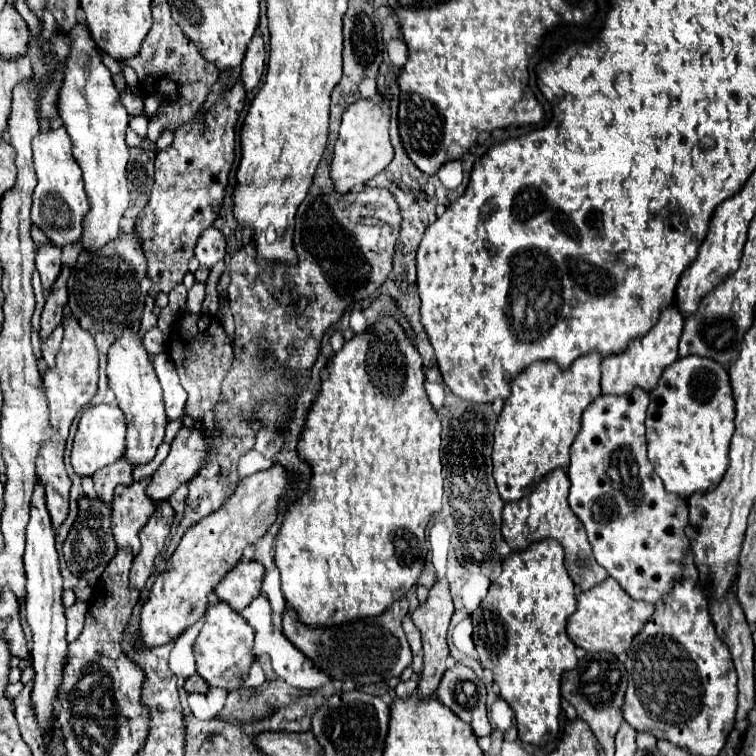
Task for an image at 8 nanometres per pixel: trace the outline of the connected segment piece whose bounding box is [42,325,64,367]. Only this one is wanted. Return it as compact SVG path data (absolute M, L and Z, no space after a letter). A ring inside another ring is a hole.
M58 325L58 327L54 329L54 333L50 335L50 339L46 341L46 345L44 345L44 353L42 353L42 357L44 357L44 361L46 361L48 367L54 367L54 357L56 357L58 349L60 349L62 333L64 333L64 327Z

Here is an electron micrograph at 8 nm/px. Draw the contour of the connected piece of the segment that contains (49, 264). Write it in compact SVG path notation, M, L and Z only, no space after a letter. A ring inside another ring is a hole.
M42 245L42 247L38 247L36 269L40 273L44 291L50 293L56 277L60 275L60 269L62 269L62 265L60 265L60 247L56 247L56 245Z

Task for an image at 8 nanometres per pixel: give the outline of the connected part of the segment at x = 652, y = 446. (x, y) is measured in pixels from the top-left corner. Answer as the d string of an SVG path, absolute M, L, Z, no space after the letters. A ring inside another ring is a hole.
M690 355L678 359L664 371L660 383L650 393L650 407L646 417L646 441L648 441L648 459L662 479L668 493L690 497L694 493L708 493L722 481L728 469L728 445L734 433L734 399L728 373L712 359Z

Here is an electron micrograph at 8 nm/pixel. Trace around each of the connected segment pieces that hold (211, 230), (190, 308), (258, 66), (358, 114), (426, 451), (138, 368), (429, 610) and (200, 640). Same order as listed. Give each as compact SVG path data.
M208 227L196 245L196 259L208 268L212 268L226 255L226 241L216 227Z
M196 283L190 291L188 291L188 303L186 303L186 313L200 313L202 301L204 301L204 283Z
M256 29L256 35L252 37L244 63L242 63L242 81L246 89L254 89L264 73L264 61L266 61L266 49L264 49L264 39L262 31Z
M382 97L358 99L354 105L346 109L346 113L342 115L340 135L334 147L334 159L330 165L332 167L330 175L340 195L348 193L354 185L366 183L368 179L372 179L390 165L394 151L388 139L388 123L390 123L390 103Z
M384 317L380 319L374 327L370 327L364 335L354 335L350 341L344 343L342 351L338 351L332 361L328 363L330 377L322 381L320 395L314 401L304 433L298 443L298 453L304 457L314 475L310 479L310 489L308 493L296 501L290 509L286 519L282 521L280 533L276 537L276 567L280 569L282 577L282 595L288 607L292 607L298 613L300 623L308 627L336 627L350 623L354 619L366 619L366 617L376 617L386 611L396 599L404 597L410 587L416 585L420 573L424 571L424 561L426 561L426 525L430 517L442 511L442 493L444 493L444 479L442 479L442 463L440 463L440 419L436 411L432 409L426 393L424 393L424 371L422 371L422 357L418 355L416 347L408 341L404 335L402 327L390 319Z
M126 329L120 339L112 343L108 349L108 383L116 393L118 407L124 411L128 421L126 431L126 459L132 465L146 465L154 459L158 445L164 441L166 429L166 413L162 401L162 389L158 377L152 369L152 361L144 351L142 337L136 329Z
M436 579L434 587L430 589L428 601L424 605L420 605L414 613L412 613L412 621L418 627L420 635L422 635L422 647L424 647L424 669L418 681L418 689L416 689L416 697L418 699L430 699L434 697L440 679L444 677L446 671L446 659L448 659L448 645L446 645L446 631L448 631L448 623L452 617L454 605L452 605L452 597L448 591L448 581L446 579Z
M220 601L214 607L208 607L204 613L204 627L196 637L194 643L194 655L196 655L196 671L198 675L210 685L220 687L226 691L236 691L244 685L250 667L254 663L254 629L248 625L248 621L228 607L228 603Z

